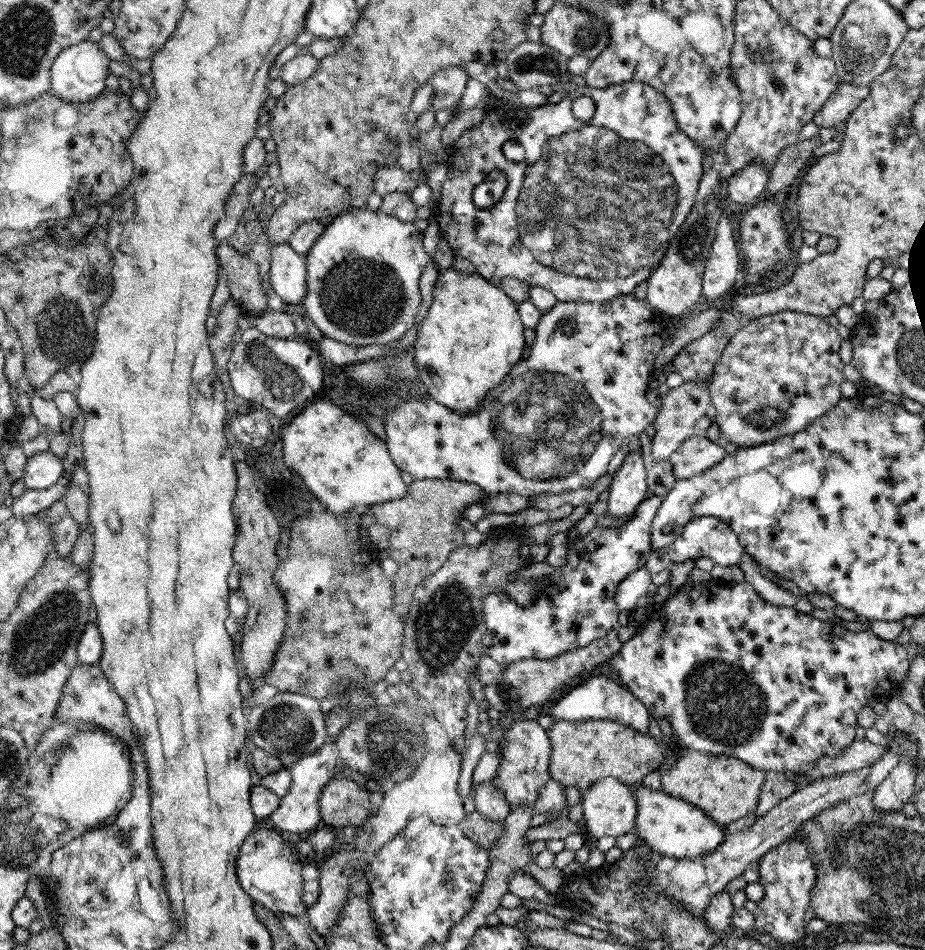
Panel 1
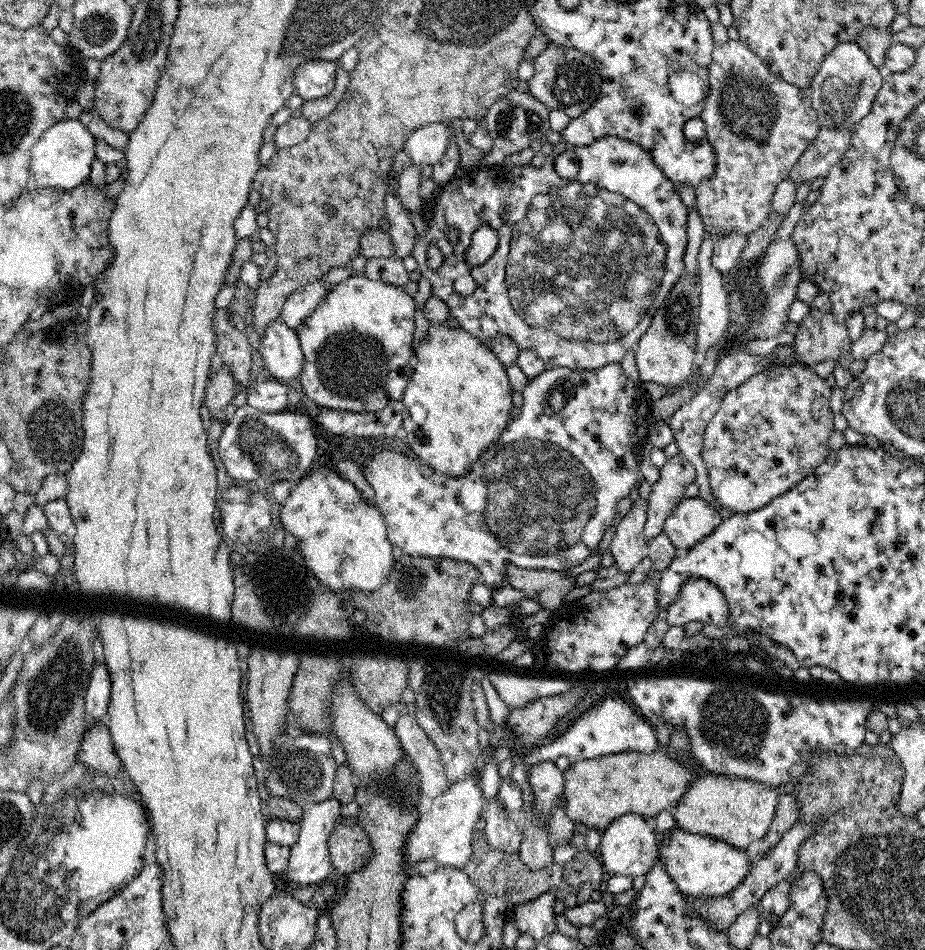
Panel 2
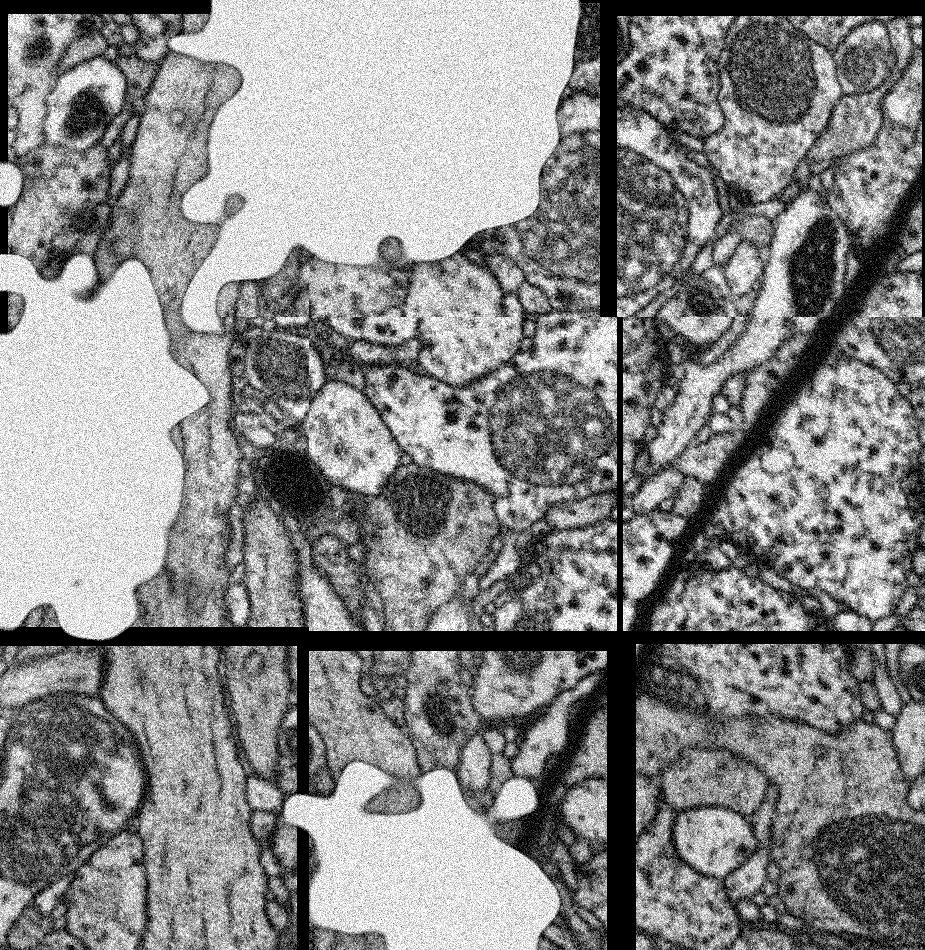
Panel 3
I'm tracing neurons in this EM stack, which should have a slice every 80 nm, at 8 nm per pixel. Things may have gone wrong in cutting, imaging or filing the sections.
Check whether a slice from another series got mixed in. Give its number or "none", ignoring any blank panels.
none

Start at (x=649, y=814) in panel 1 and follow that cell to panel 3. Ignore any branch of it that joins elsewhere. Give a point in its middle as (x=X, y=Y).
(x=715, y=840)

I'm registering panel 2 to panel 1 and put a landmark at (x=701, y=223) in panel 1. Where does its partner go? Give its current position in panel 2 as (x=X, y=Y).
(x=688, y=283)

